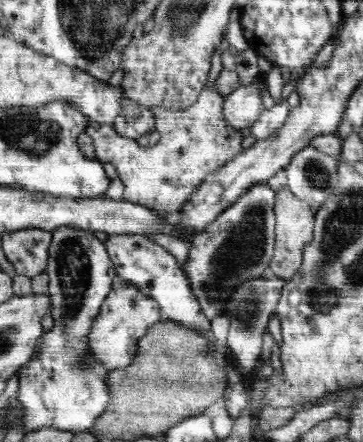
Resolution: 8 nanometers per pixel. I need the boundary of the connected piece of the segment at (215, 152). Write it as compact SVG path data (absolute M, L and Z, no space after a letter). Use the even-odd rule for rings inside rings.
M228 27L224 29L224 39L216 47L211 61L212 69L210 79L206 87L199 93L198 100L190 107L179 109L179 111L166 110L160 106L146 107L135 103L126 97L123 100L121 114L113 125L101 125L100 129L93 129L89 125L85 132L93 139L96 159L100 163L111 163L116 167L118 179L124 184L123 200L130 203L145 204L145 207L154 208L157 211L174 213L192 199L192 195L198 191L198 187L206 181L206 177L218 169L226 166L230 161L242 154L242 130L230 125L229 119L225 117L225 102L227 97L222 97L217 91L217 77L223 70L221 54L228 49ZM156 130L159 140L150 147L141 147L136 138Z

